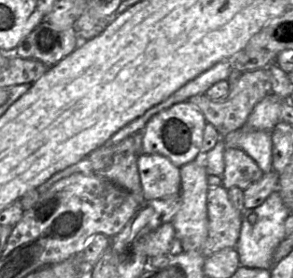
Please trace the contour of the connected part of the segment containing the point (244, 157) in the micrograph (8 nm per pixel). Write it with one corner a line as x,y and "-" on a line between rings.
226,147
223,158
225,167
223,176
221,178
221,185
227,190
233,187
245,190
252,184
259,181
264,175
263,171
258,166
256,161
239,148

